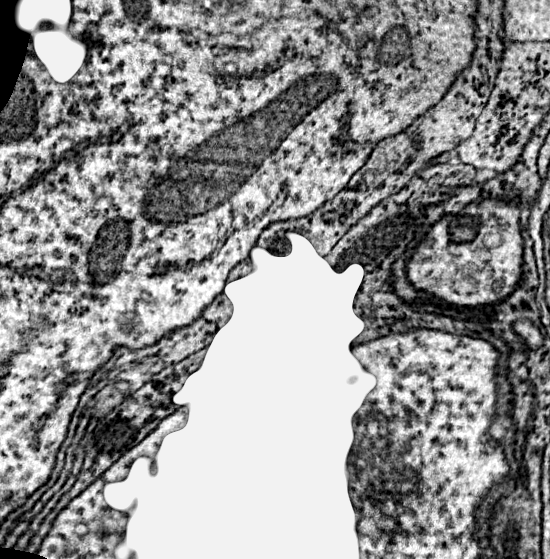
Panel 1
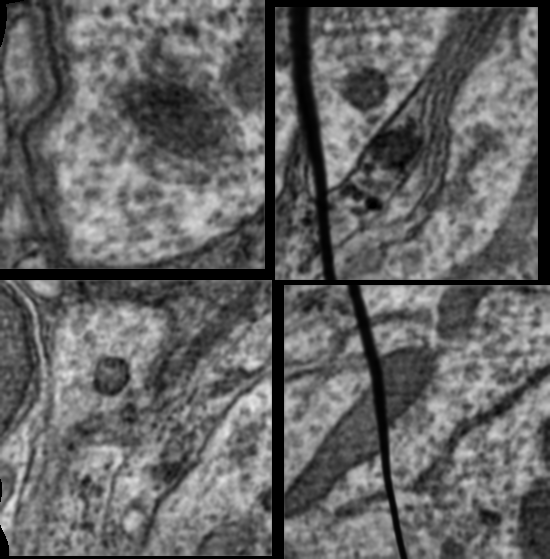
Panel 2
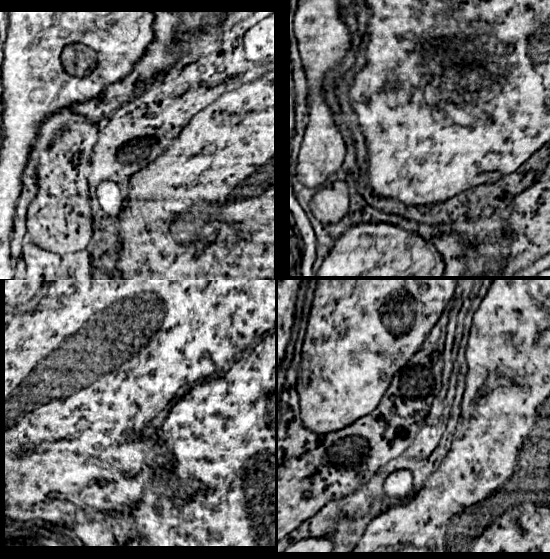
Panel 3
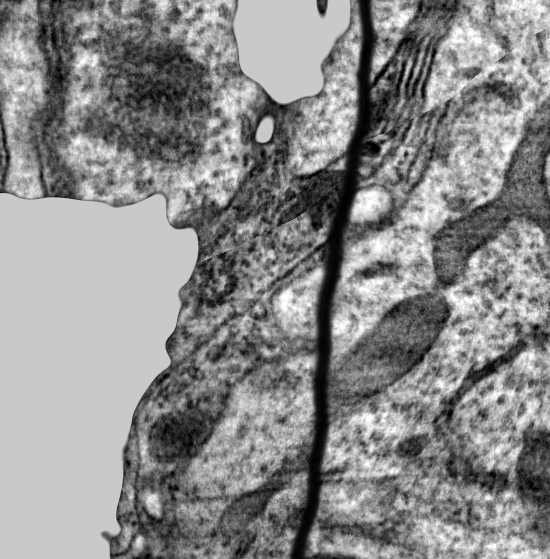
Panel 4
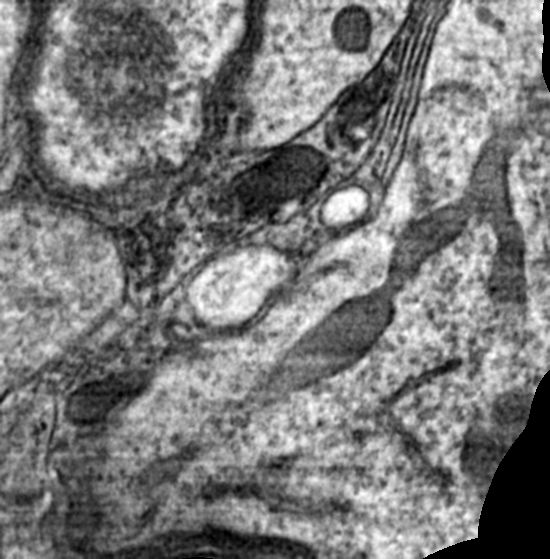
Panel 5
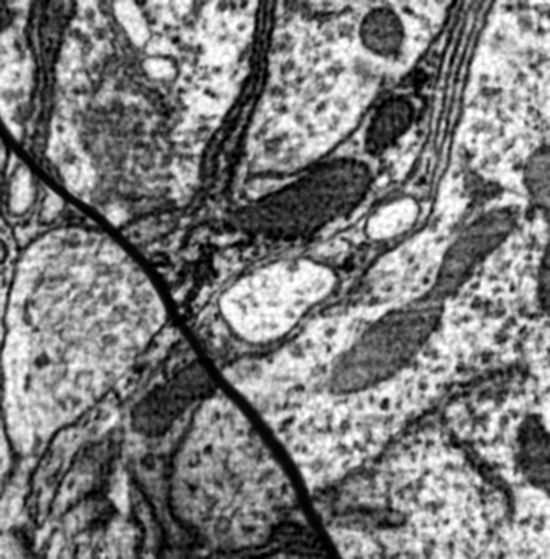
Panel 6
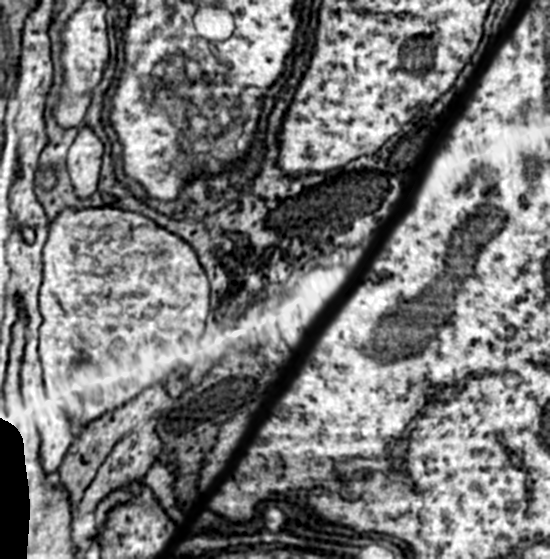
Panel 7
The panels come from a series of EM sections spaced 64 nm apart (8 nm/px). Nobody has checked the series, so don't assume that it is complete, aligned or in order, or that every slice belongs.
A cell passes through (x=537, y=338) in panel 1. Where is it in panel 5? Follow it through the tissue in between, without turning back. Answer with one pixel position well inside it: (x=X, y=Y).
(x=8, y=174)

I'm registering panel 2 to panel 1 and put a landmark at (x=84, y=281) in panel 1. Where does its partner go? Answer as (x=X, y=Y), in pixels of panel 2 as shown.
(x=478, y=294)

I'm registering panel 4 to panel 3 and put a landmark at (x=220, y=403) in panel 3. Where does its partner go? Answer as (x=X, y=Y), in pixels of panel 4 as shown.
(x=505, y=389)

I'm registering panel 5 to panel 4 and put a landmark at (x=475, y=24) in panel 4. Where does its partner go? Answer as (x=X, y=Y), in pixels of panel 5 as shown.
(x=474, y=6)

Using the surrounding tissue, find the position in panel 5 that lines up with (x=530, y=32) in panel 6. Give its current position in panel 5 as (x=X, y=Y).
(x=488, y=24)

